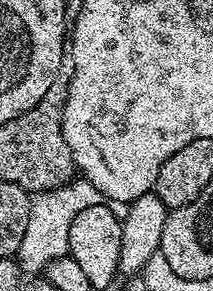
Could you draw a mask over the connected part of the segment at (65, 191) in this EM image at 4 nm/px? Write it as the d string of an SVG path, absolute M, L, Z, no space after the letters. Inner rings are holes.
M75 178L63 187L36 193L31 199L31 218L27 218L27 230L16 255L20 267L26 273L41 274L52 260L69 255L71 222L75 222L75 216L80 211L100 202L100 193L84 178Z

